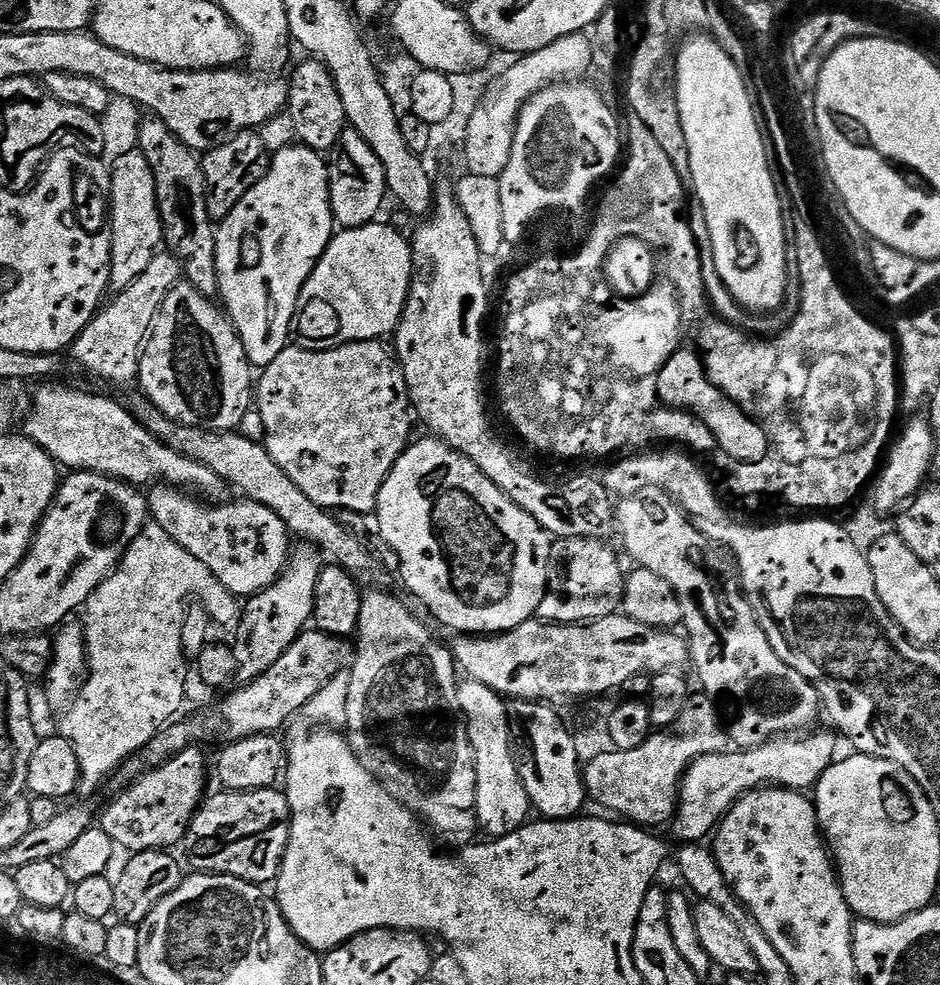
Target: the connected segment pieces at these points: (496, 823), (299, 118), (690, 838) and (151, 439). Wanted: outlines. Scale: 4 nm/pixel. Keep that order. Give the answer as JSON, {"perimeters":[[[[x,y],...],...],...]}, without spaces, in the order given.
{"perimeters":[[[[465,679],[456,690],[456,707],[460,709],[468,729],[468,741],[474,754],[476,767],[476,822],[481,829],[489,832],[489,837],[509,836],[529,823],[530,805],[526,786],[522,786],[522,778],[516,769],[516,758],[512,751],[512,735],[508,729],[508,706],[505,697],[500,696],[490,686],[482,686],[482,682]]],[[[308,58],[305,61],[305,64],[297,66],[296,73],[293,74],[292,80],[290,79],[288,84],[288,106],[286,110],[290,114],[290,118],[294,118],[297,141],[303,144],[305,148],[312,148],[315,152],[328,154],[335,149],[336,143],[341,140],[346,132],[342,98],[338,98],[338,90],[334,86],[334,78],[328,73],[328,67],[321,64],[319,60]]],[[[831,731],[815,732],[785,734],[775,740],[767,740],[756,748],[706,754],[693,762],[681,783],[674,817],[676,836],[680,842],[700,842],[703,841],[703,836],[711,837],[733,804],[748,792],[765,786],[793,790],[811,789],[838,756],[837,737]]],[[[56,382],[41,383],[41,388],[33,394],[32,409],[24,420],[22,432],[39,448],[46,450],[61,469],[101,472],[133,486],[171,486],[208,502],[229,499],[228,483],[218,478],[210,466],[202,466],[202,462],[186,458],[169,444],[163,444],[136,421],[125,405],[123,408],[108,396],[95,396],[80,388],[52,383]]]]}

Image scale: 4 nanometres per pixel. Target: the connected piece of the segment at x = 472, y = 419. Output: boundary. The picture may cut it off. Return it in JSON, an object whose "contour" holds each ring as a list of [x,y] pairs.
{"contour":[[[437,183],[432,197],[432,210],[423,221],[424,224],[413,236],[410,236],[412,246],[412,281],[408,291],[408,301],[404,313],[394,333],[394,351],[400,361],[408,398],[415,415],[429,428],[435,439],[444,441],[454,450],[461,452],[498,490],[510,498],[538,526],[542,526],[553,538],[590,538],[604,540],[614,532],[614,500],[596,478],[591,478],[585,484],[572,484],[569,488],[555,488],[528,472],[523,472],[516,465],[512,452],[496,437],[492,424],[488,421],[488,412],[484,409],[484,396],[480,387],[484,384],[484,319],[488,316],[488,288],[484,285],[484,265],[475,242],[474,233],[467,222],[466,214],[456,197],[453,185]]]}

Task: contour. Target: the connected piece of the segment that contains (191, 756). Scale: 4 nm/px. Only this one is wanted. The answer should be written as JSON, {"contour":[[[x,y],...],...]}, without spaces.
{"contour":[[[193,746],[182,750],[174,758],[170,758],[165,764],[157,768],[148,768],[133,782],[129,788],[124,788],[104,808],[104,813],[99,813],[98,827],[106,834],[110,834],[113,845],[117,849],[125,848],[125,853],[133,852],[158,852],[172,850],[183,841],[188,832],[190,822],[196,816],[201,804],[206,799],[204,787],[210,780],[210,764],[204,761],[204,756],[199,752],[199,747]]]}

